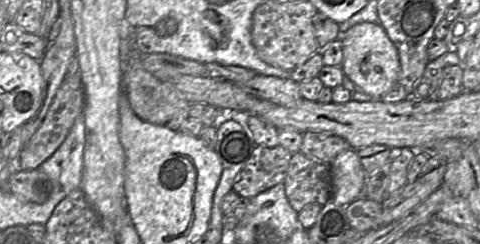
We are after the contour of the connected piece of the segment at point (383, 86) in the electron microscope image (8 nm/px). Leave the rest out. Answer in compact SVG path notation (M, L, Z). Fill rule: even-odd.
M358 23L343 32L339 38L343 49L341 68L356 88L360 88L373 99L380 99L398 84L401 70L398 50L381 24Z

